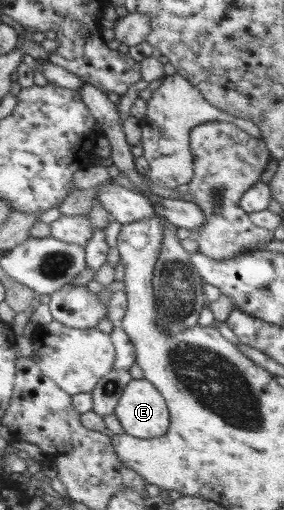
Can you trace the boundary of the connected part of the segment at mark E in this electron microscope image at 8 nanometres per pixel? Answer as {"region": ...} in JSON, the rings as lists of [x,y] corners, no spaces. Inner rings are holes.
{"region":[[[132,379],[124,387],[115,414],[124,432],[139,439],[156,439],[169,429],[164,397],[146,379]]]}

